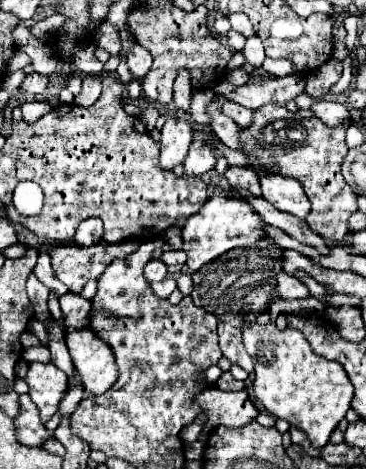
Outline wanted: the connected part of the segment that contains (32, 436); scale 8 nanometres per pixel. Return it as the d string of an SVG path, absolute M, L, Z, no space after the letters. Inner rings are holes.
M22 397L22 409L20 415L14 419L14 425L18 429L18 441L28 447L42 447L48 439L54 437L40 421L38 407L30 401L30 397Z

